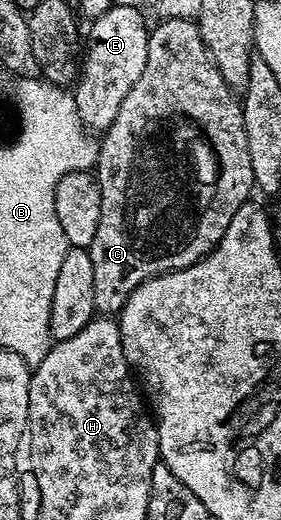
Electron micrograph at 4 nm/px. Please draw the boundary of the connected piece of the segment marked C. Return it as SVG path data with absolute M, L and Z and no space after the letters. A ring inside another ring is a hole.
M183 18L162 19L158 28L154 27L147 42L147 66L143 66L143 78L131 86L127 98L123 98L123 106L119 106L119 114L115 114L115 122L106 128L100 137L98 160L95 167L97 185L101 191L101 213L99 226L95 226L95 238L88 251L94 263L94 306L101 314L117 314L127 302L127 298L144 280L150 276L160 276L162 272L174 272L180 268L191 266L202 260L223 238L227 226L231 226L231 218L235 218L235 210L250 199L249 191L254 191L253 171L251 170L251 154L247 150L247 134L243 126L243 110L238 93L223 82L223 74L215 66L211 54L201 37L196 19Z

